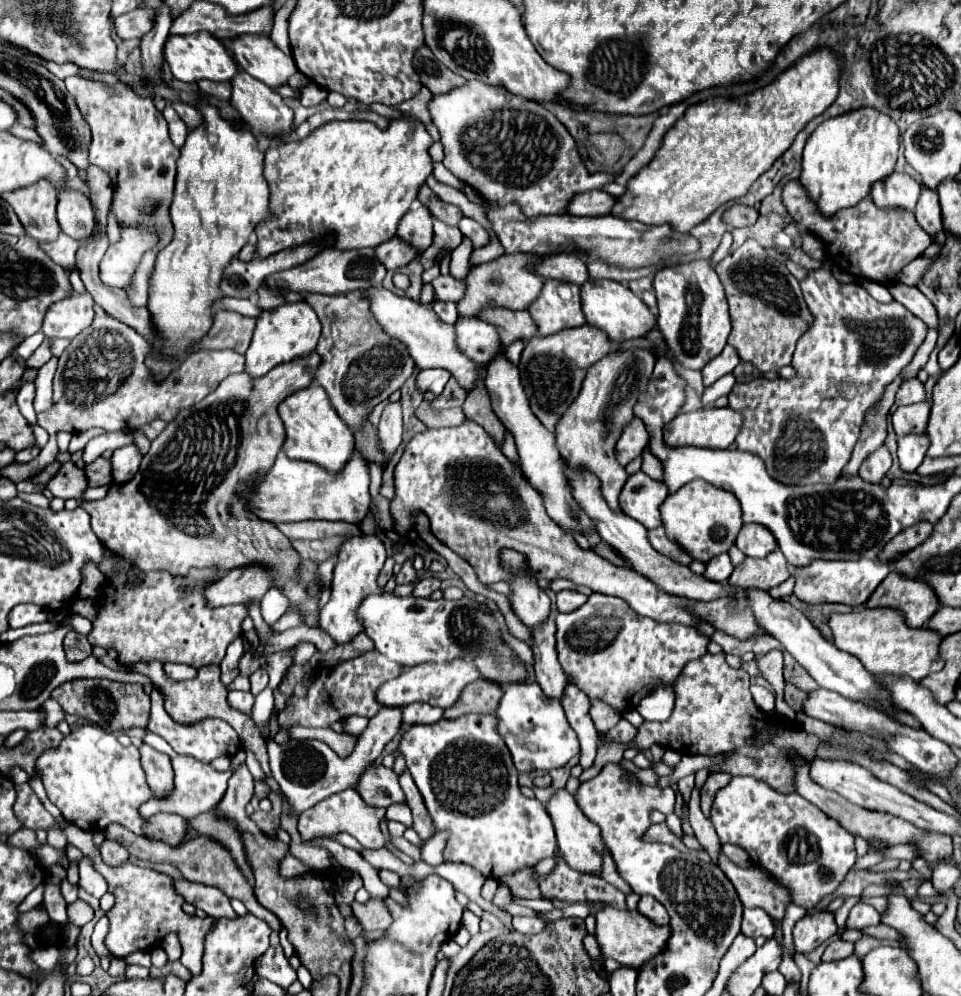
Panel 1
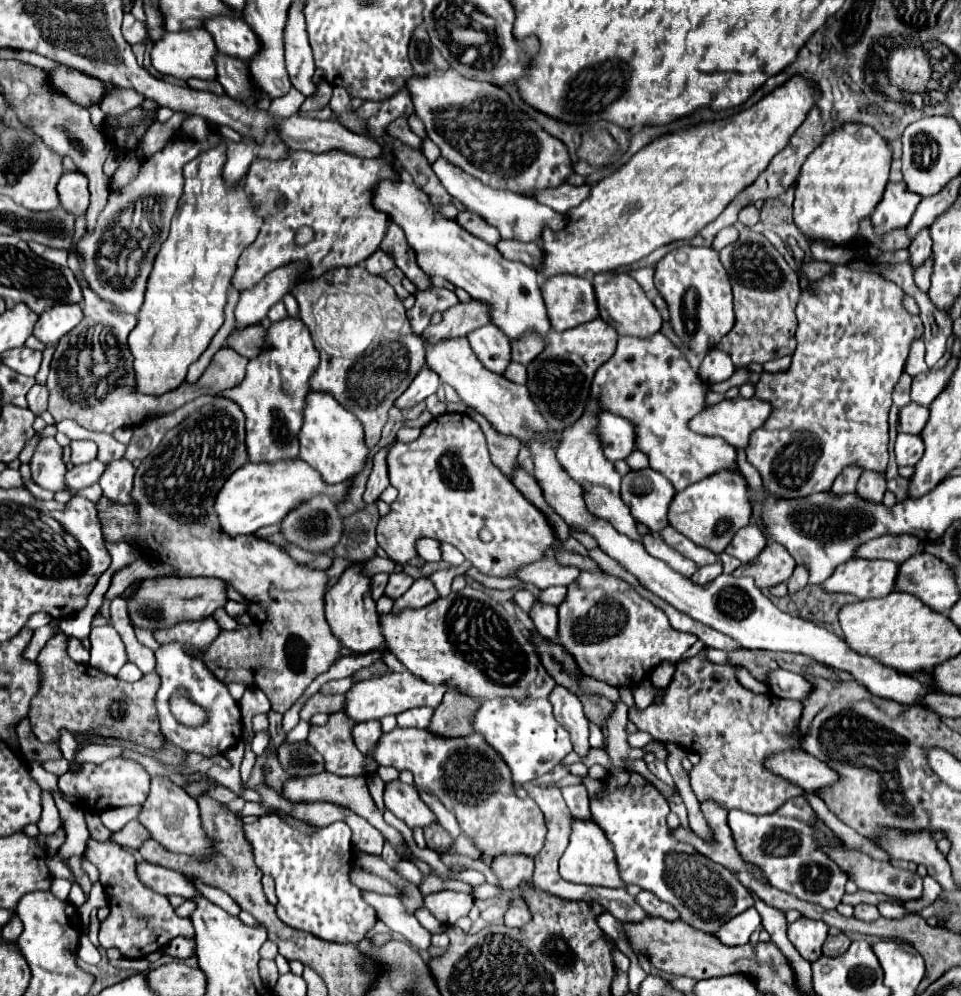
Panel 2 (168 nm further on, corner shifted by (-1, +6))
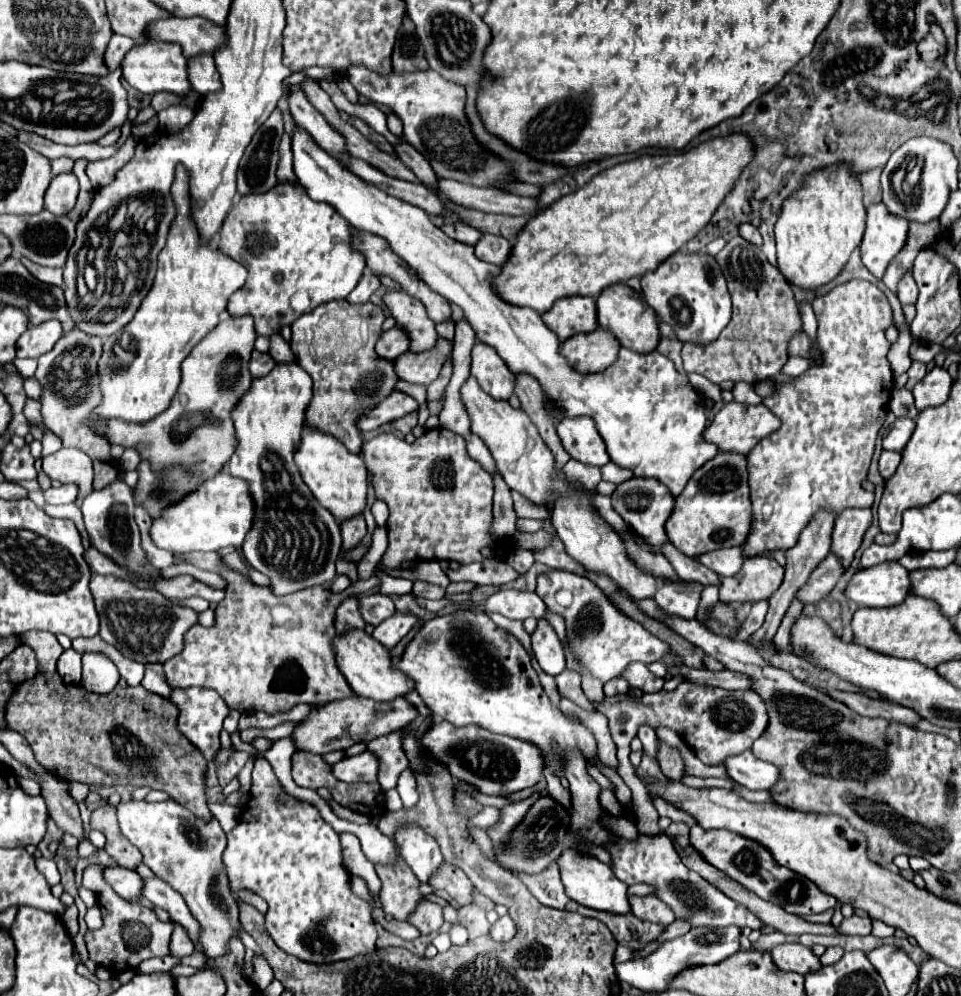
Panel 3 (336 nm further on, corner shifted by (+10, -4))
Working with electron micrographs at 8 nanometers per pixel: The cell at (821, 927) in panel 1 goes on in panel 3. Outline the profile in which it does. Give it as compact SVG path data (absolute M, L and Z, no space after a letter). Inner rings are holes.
M784 943L772 949L774 963L784 971L796 971L800 975L808 971L820 969L820 959L812 953L810 947L804 947L800 943Z

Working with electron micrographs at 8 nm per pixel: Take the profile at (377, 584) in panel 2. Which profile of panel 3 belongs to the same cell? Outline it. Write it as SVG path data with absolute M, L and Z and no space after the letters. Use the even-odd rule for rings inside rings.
M348 597L342 601L342 605L338 607L336 611L336 631L342 633L350 627L358 627L358 629L364 629L364 621L360 617L360 605L358 605L358 599L356 597Z

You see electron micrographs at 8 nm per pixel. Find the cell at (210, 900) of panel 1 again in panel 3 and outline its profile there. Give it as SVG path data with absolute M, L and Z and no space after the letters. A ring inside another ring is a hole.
M120 865L116 867L106 867L104 869L104 879L116 889L116 893L126 899L126 901L132 901L132 899L138 899L142 897L142 891L144 891L144 881L142 877L134 871L134 869L124 869Z

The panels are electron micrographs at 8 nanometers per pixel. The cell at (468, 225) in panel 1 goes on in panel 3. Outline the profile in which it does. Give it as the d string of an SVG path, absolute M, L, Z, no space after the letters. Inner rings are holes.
M448 221L448 223L444 223L442 231L448 237L452 237L452 239L456 239L460 243L466 243L466 245L476 245L476 241L480 241L480 237L482 237L482 233L478 229L466 225L466 223L450 223Z

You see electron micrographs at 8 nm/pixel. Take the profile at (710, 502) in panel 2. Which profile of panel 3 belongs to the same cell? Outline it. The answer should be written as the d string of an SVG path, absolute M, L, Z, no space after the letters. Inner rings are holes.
M718 453L708 465L698 469L684 491L676 497L672 515L666 521L666 535L688 557L700 557L702 553L742 545L750 531L750 509L746 457L738 453Z

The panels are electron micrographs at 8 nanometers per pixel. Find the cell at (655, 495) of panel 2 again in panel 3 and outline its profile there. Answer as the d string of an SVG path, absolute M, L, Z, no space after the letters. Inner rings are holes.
M632 477L624 483L620 483L616 487L616 491L612 493L612 507L614 511L628 523L628 527L640 535L642 539L646 539L650 545L660 547L666 541L666 533L664 533L664 523L672 513L672 505L674 505L674 497L670 495L670 491L656 479L646 479L646 477Z

